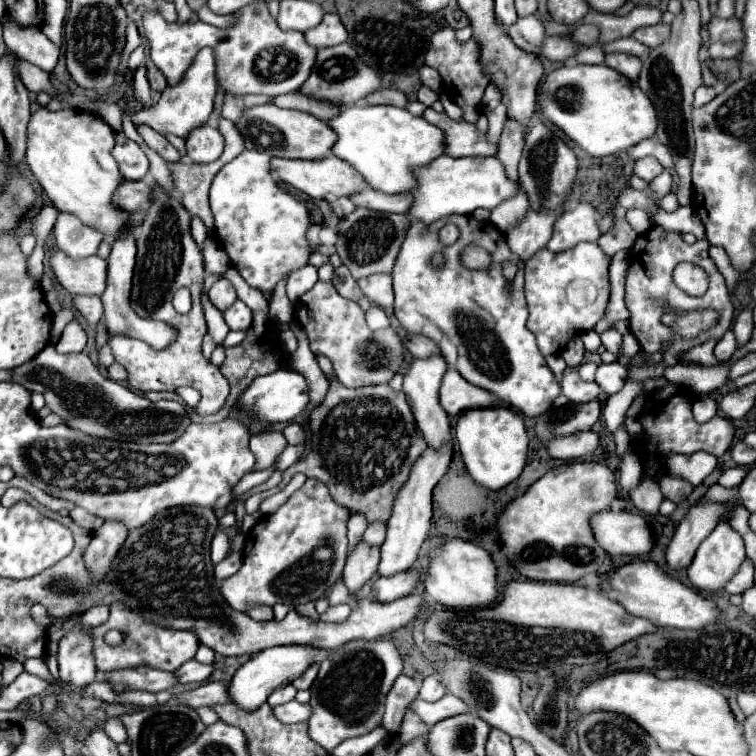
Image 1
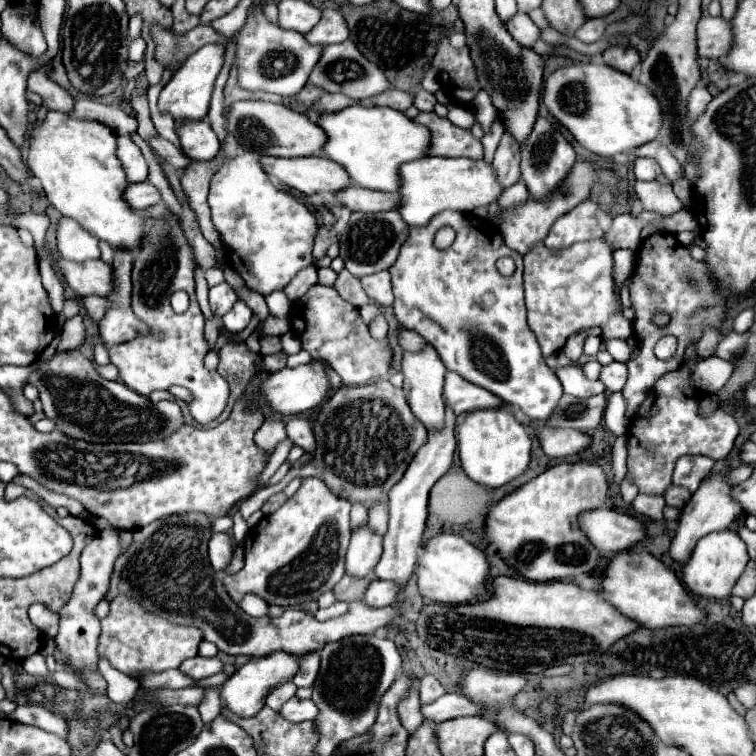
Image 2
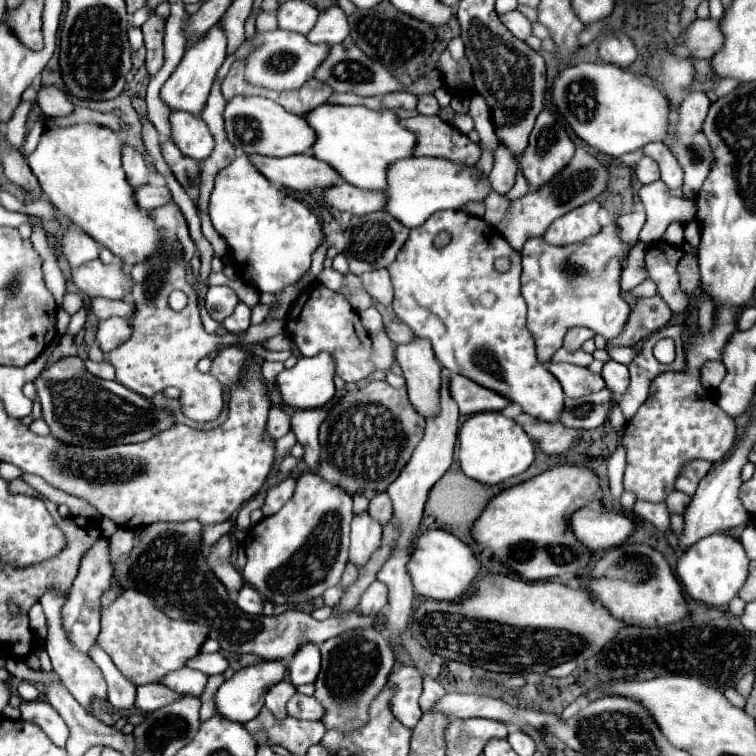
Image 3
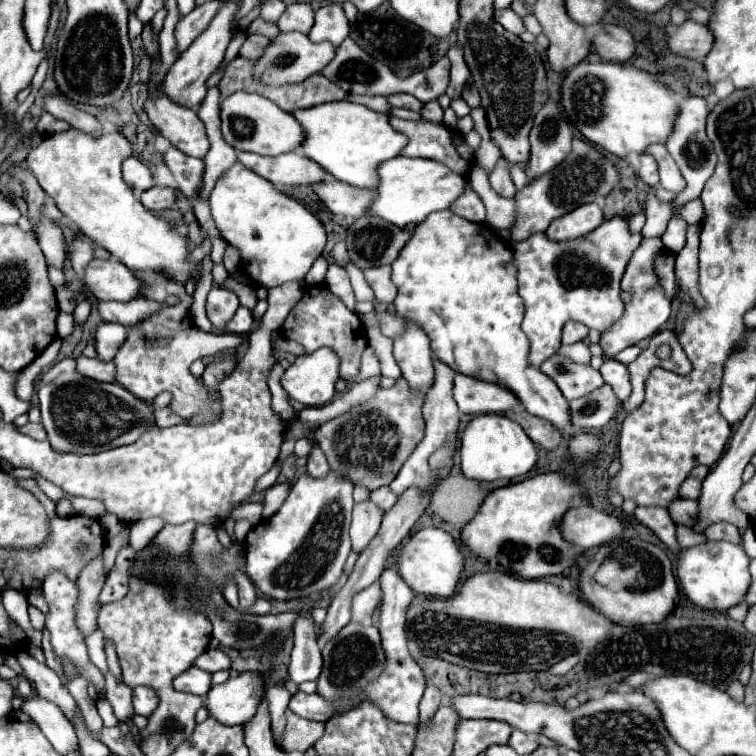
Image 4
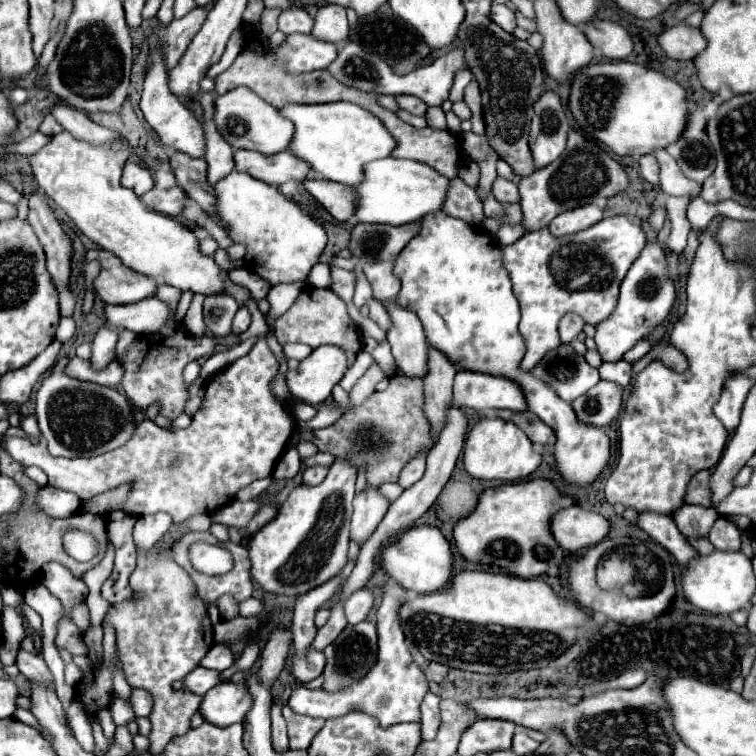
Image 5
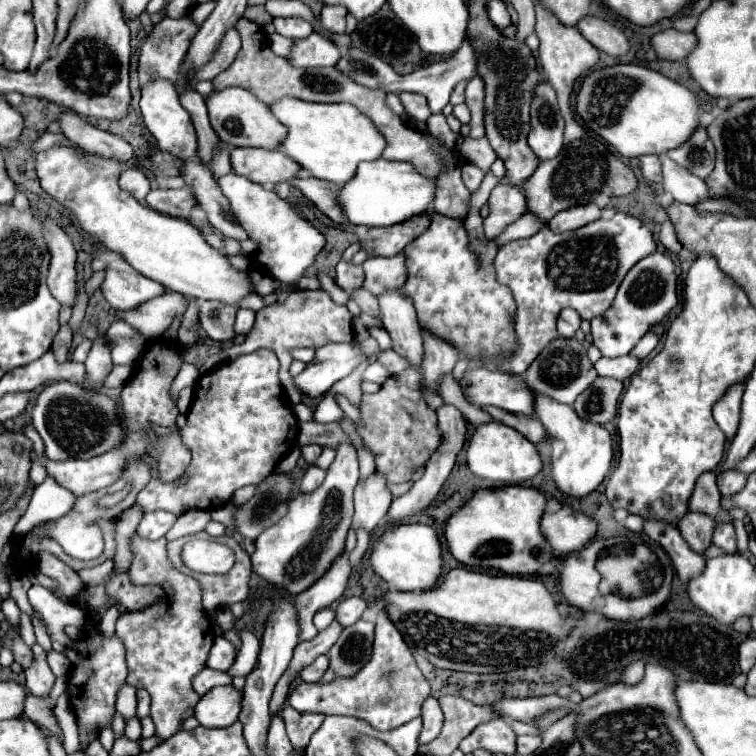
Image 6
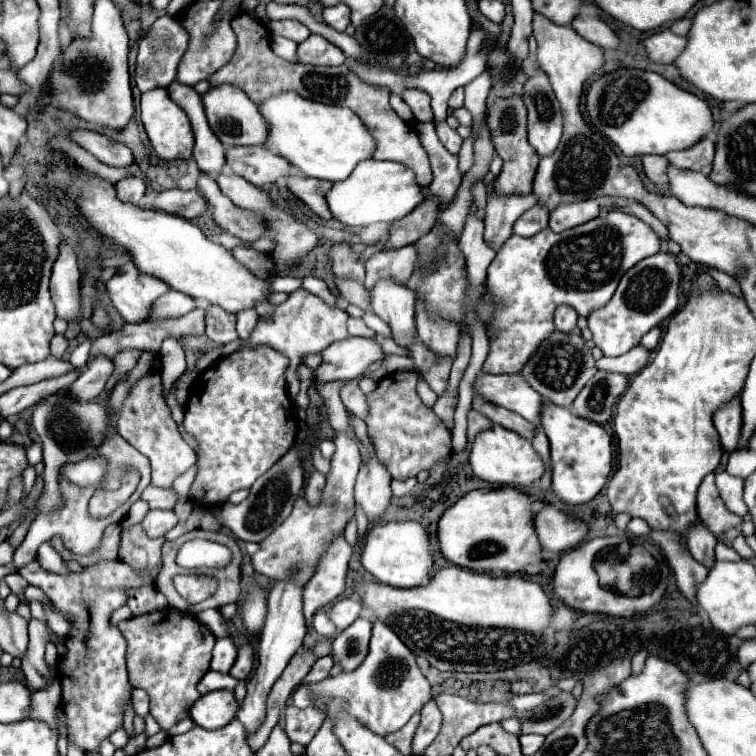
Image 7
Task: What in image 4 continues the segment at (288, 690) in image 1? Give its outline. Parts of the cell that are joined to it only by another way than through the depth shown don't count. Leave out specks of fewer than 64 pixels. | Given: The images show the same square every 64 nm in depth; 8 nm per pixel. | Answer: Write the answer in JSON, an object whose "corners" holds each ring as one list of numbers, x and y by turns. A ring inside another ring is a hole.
{"corners":[[274,686,270,690,266,690,266,700,268,700,268,710,270,710,270,716,272,716,272,734,276,740,280,740,280,736,284,734,284,724,286,724,286,718,284,718,284,710,288,708,288,702,290,702,290,692,282,686]]}

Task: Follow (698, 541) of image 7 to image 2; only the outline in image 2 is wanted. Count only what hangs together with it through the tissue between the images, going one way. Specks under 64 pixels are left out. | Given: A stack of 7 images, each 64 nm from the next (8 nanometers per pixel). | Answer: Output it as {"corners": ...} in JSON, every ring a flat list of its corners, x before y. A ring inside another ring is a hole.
{"corners":[[672,486,668,488,668,492,664,494,664,500,668,506,674,506,674,508,684,508,684,504,690,500,690,492,686,488,680,488,680,486]]}

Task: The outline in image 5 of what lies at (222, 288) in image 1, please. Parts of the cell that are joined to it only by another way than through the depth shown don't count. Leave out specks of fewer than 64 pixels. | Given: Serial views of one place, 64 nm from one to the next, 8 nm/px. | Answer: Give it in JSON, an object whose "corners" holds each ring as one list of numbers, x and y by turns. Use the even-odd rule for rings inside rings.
{"corners":[[208,296,204,300,204,324,208,334,226,338,232,334,232,318,240,306,232,296]]}

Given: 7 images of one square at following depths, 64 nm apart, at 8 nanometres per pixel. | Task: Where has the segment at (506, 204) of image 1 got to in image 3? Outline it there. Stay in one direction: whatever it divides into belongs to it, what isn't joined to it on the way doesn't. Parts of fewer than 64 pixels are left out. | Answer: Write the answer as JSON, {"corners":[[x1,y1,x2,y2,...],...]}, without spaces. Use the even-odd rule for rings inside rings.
{"corners":[[518,170,518,174,516,174,516,184,514,184,514,190,512,190,512,192,508,192,508,196,506,196,506,198,510,198,510,200,516,200,516,198,524,196,528,190,530,190,530,184,528,184,528,180,524,178,524,174]]}

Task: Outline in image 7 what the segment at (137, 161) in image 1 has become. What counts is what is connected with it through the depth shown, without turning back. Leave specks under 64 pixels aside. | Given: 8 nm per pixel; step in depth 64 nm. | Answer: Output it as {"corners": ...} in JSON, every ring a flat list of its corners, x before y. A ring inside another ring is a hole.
{"corners":[[132,176,132,178,116,184,118,198,126,200,126,202,132,202,132,204,138,204,142,200,144,192,146,192,146,182,140,176]]}

